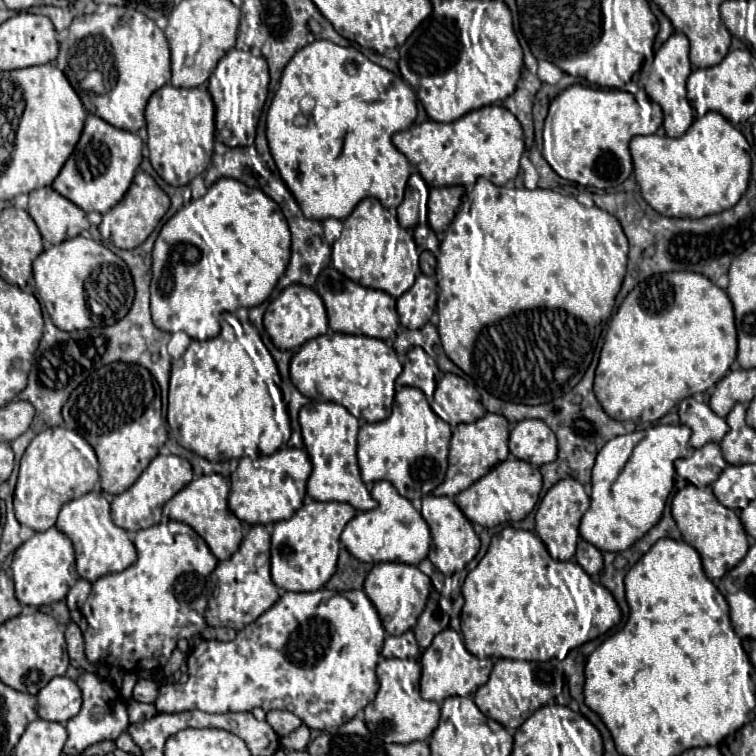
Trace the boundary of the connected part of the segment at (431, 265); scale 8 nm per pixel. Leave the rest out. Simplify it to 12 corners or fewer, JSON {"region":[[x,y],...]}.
{"region":[[421,252],[421,272],[435,274],[435,256]]}

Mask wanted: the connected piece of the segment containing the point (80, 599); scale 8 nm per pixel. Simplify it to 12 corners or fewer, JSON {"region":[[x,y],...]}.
{"region":[[79,578],[67,594],[69,610],[81,610],[91,582]]}

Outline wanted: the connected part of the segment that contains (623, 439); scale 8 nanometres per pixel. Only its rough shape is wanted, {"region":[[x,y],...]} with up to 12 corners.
{"region":[[658,424],[599,450],[579,526],[621,552],[659,522],[685,424]]}

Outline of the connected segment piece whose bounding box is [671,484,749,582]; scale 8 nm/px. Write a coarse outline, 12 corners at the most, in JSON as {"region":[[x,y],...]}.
{"region":[[687,484],[673,520],[717,582],[747,554],[739,516]]}

